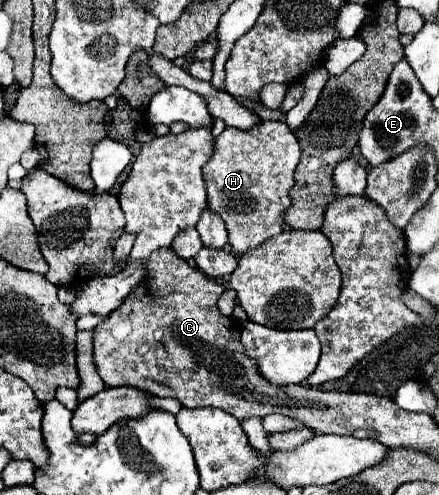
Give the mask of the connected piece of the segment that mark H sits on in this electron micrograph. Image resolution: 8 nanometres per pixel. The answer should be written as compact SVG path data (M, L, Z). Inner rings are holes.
M263 121L249 131L225 127L217 137L215 153L203 167L203 179L207 183L207 207L225 221L233 253L247 253L283 231L283 213L291 205L289 189L299 157L297 137L283 121Z

